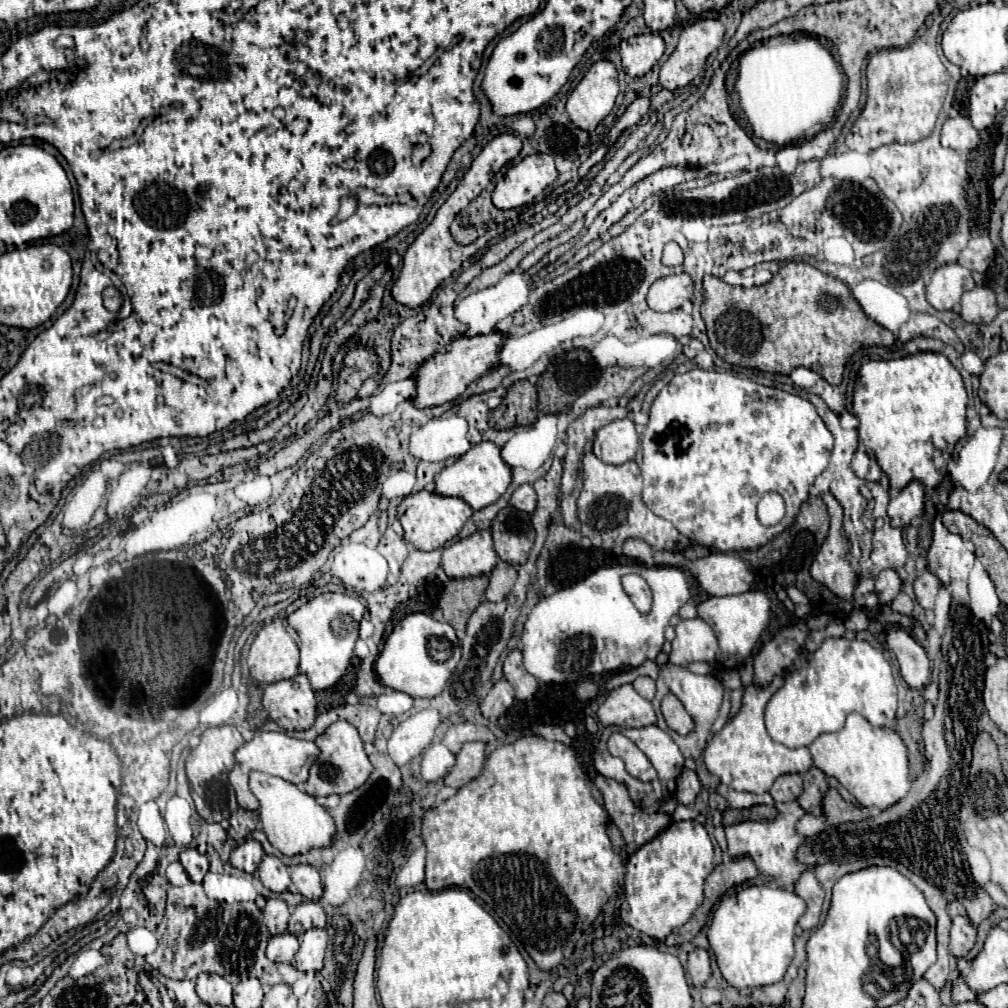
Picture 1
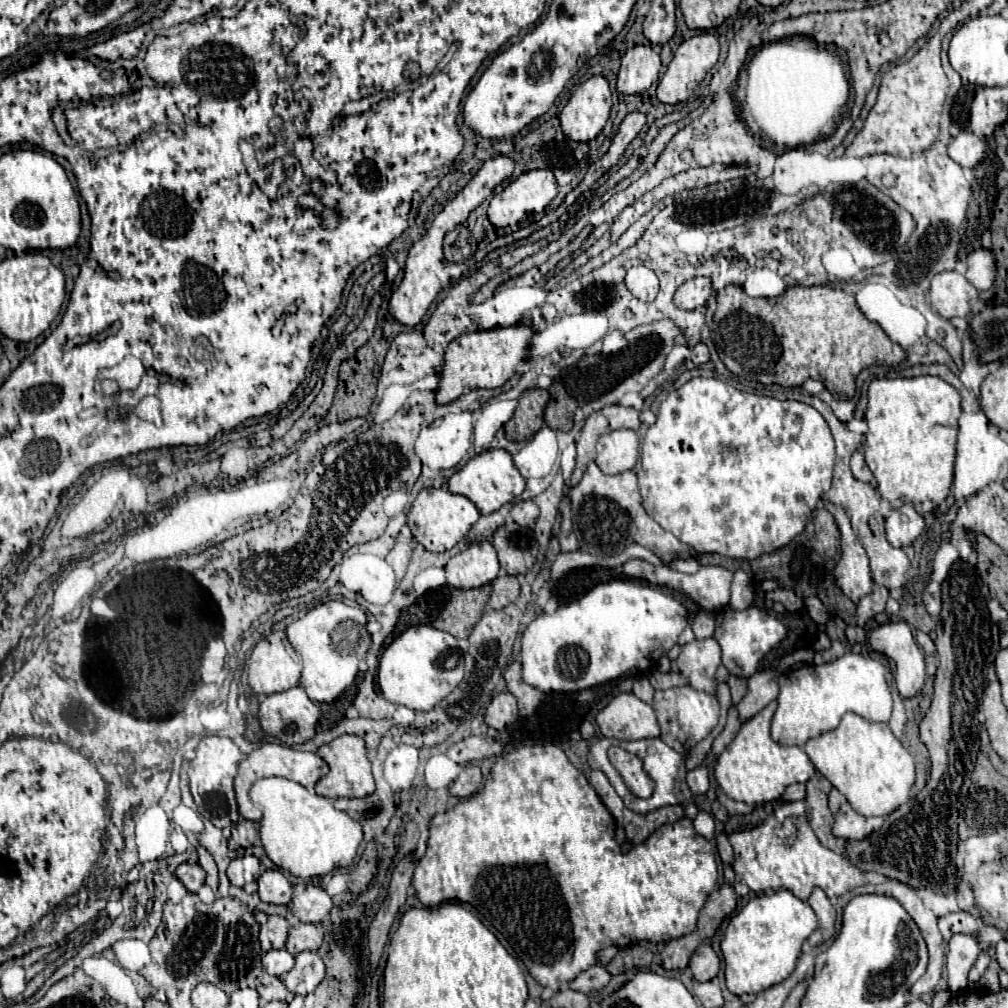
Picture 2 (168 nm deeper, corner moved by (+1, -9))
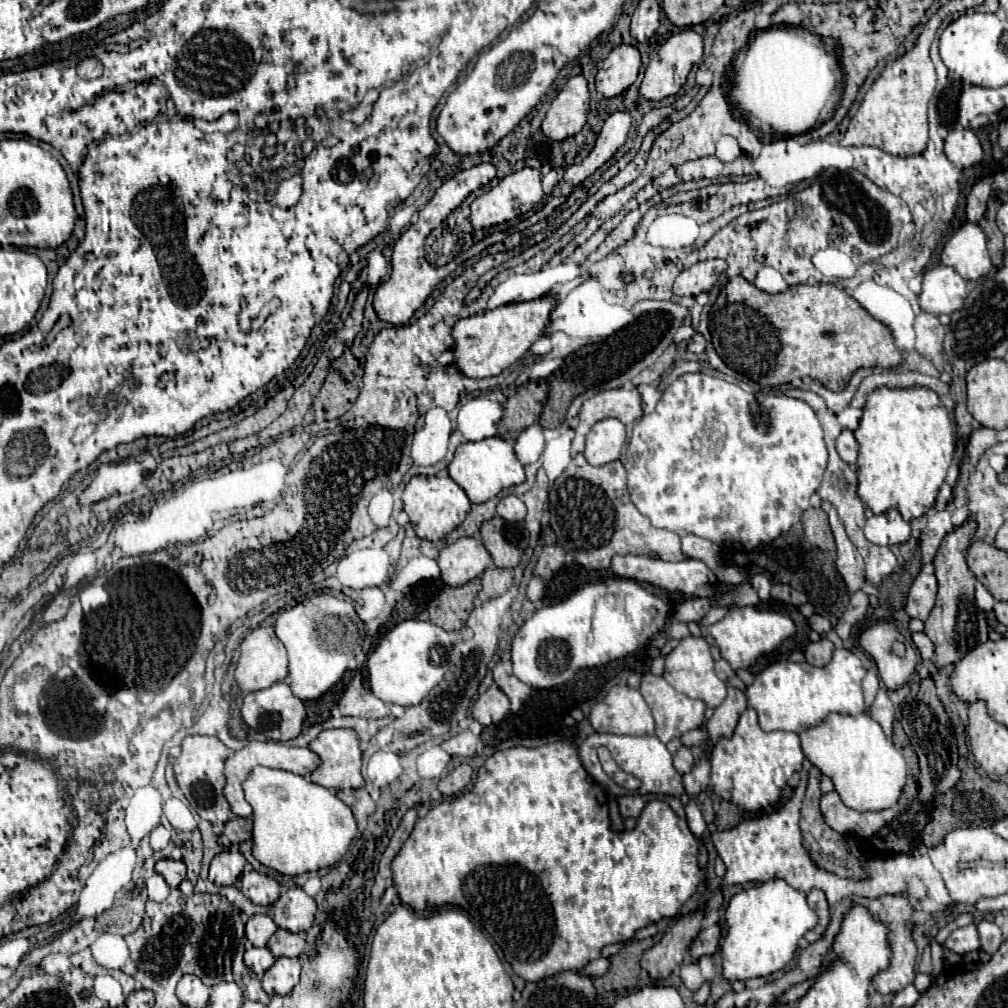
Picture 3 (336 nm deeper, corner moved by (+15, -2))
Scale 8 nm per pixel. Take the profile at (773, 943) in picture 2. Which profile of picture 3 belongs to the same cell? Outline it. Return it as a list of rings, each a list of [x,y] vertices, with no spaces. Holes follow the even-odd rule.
[[[775,878],[755,888],[735,894],[727,908],[727,936],[723,938],[723,976],[729,982],[769,976],[783,970],[799,950],[799,940],[817,924],[817,914],[809,908],[803,892]]]

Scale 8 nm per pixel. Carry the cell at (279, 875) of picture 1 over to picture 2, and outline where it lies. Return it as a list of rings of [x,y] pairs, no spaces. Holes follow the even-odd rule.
[[[279,869],[265,871],[259,877],[259,897],[265,903],[287,905],[291,901],[291,883]]]

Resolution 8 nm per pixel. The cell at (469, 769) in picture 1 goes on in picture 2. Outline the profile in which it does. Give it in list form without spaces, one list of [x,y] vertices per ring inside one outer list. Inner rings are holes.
[[[469,765],[469,767],[463,767],[461,775],[457,777],[457,781],[451,785],[451,795],[455,797],[469,797],[473,795],[481,785],[481,771],[477,765]]]

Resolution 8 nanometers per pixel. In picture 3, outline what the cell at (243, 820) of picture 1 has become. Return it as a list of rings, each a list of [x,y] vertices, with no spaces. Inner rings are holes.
[[[235,818],[231,822],[227,822],[227,828],[225,828],[225,836],[239,844],[243,842],[245,838],[251,838],[251,820],[243,820],[243,818]]]

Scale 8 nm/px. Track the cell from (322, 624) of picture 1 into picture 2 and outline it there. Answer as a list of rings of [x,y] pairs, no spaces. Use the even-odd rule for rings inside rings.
[[[327,601],[313,607],[305,617],[293,621],[285,633],[293,649],[301,655],[303,673],[301,687],[307,691],[311,701],[331,703],[339,693],[349,687],[357,675],[357,665],[365,657],[371,639],[365,629],[365,611],[349,607],[341,601]]]

